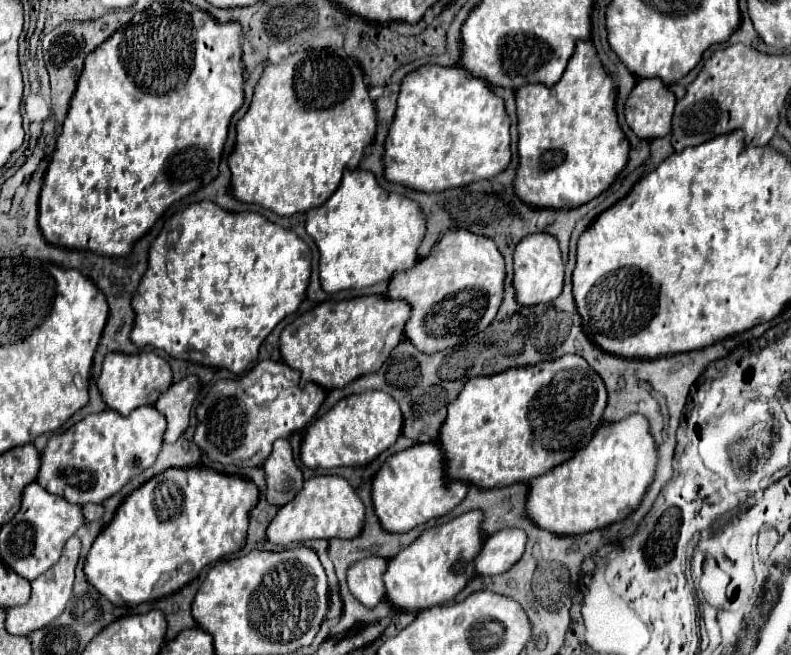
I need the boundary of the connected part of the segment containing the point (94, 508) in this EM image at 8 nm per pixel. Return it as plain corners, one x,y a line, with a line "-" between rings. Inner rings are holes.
84,504
84,508
82,508
82,516
84,516
86,524
100,520
100,518
102,518
102,514
104,514
102,504

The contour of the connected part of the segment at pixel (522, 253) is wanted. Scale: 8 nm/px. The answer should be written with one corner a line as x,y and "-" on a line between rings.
532,234
526,236
514,252
514,278
516,302
520,306
536,306
542,302
552,302
564,286
564,262
560,256
558,240
550,234

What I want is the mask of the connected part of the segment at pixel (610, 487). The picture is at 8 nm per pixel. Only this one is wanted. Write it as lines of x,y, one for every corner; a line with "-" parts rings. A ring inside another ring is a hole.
630,414
624,420
602,424
596,430
596,436
592,436
592,444
588,444
588,448
576,452
572,460
560,464
560,468
554,468
552,472
548,472
548,476
532,480
528,484
528,504
524,516
534,520
538,528
544,528
560,536
586,534
598,528
606,528
618,520
624,520
638,508
644,492
650,486
650,480
654,478
654,472
656,472
656,446
650,434
648,420
640,414

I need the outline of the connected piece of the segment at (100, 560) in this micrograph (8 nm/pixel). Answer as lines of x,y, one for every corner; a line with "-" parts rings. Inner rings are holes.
204,466
168,468
144,482
140,488
132,490
130,496
126,496
118,506
114,518
98,534
86,556
86,580
116,606
138,606
140,602
168,596
192,582
202,568
242,550
246,544
248,514
256,502
258,488
252,484
252,480
220,474

